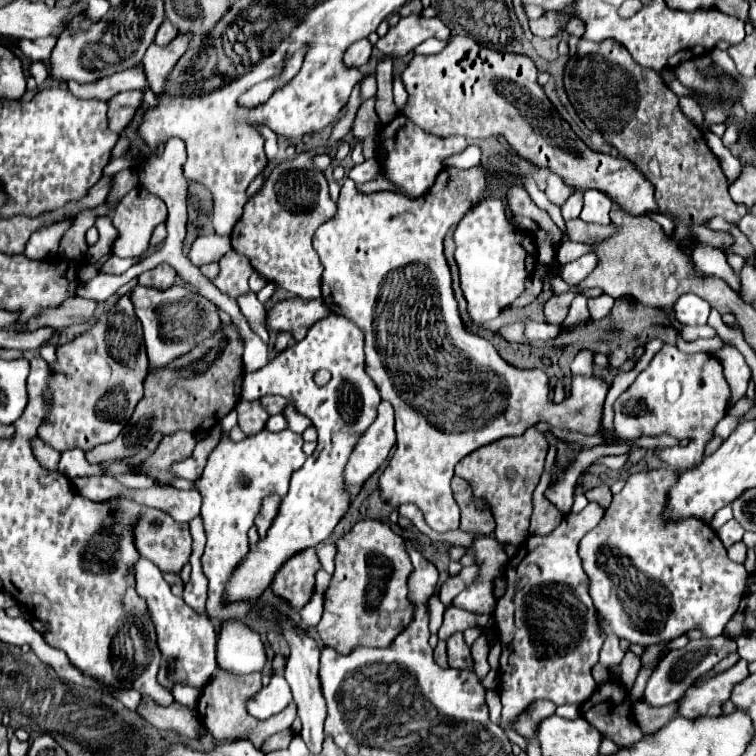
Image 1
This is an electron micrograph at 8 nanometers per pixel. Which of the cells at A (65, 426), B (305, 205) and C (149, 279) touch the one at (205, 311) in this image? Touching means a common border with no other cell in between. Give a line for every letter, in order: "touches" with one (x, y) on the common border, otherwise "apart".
A: touches (142, 331)
B: apart
C: touches (155, 287)

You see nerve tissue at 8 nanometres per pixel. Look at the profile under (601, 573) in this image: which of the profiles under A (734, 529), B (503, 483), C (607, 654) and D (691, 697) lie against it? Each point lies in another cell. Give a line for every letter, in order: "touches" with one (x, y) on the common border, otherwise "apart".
A: touches (719, 539)
B: apart
C: touches (614, 633)
D: apart

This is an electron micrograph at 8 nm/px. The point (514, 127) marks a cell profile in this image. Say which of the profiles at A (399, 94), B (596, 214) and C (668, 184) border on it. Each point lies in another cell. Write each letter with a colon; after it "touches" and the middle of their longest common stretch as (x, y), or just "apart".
A: touches (405, 90)
B: touches (600, 191)
C: touches (641, 176)

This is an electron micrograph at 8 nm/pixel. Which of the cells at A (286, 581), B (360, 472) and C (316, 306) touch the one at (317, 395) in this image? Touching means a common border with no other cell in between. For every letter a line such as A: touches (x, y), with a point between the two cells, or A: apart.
A: touches (289, 560)
B: touches (352, 450)
C: touches (312, 325)

